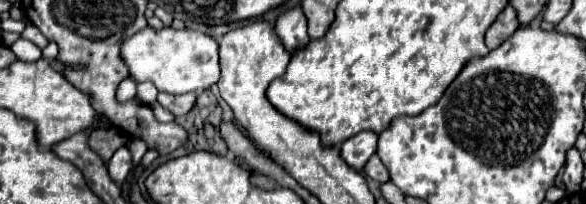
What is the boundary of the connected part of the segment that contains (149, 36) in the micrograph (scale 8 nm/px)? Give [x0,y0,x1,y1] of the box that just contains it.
[121,26,221,94]

